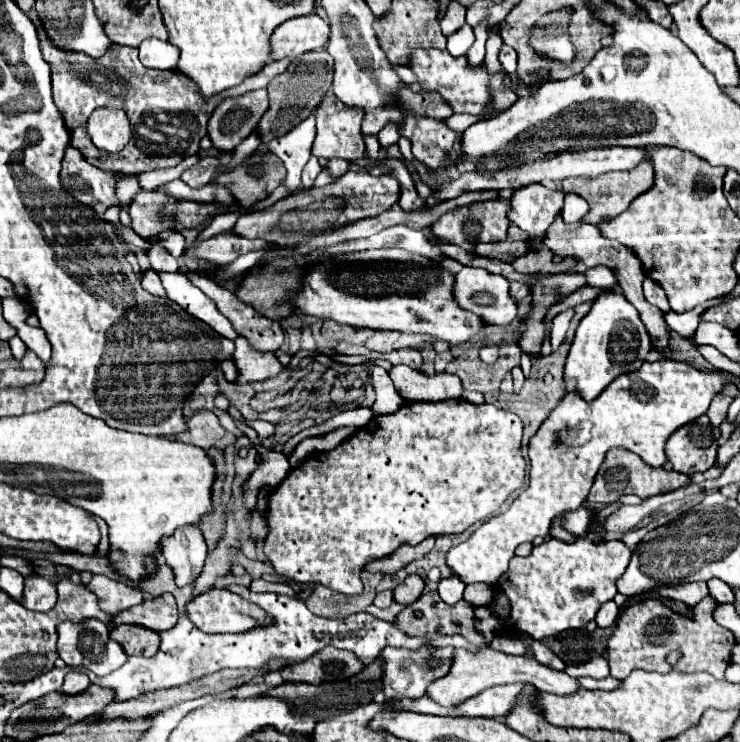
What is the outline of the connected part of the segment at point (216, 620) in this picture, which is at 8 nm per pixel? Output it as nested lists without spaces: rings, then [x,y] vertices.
[[[212,588],[204,594],[194,596],[186,604],[186,614],[202,632],[246,632],[246,630],[252,630],[256,626],[264,626],[270,622],[270,616],[256,604],[240,598],[238,594],[230,590],[218,590],[218,588]]]

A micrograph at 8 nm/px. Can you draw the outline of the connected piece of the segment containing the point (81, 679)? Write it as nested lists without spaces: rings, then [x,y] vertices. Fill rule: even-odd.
[[[70,670],[64,678],[64,686],[62,686],[62,692],[64,694],[80,694],[84,692],[86,688],[90,686],[90,680],[86,674],[78,672],[78,670]]]

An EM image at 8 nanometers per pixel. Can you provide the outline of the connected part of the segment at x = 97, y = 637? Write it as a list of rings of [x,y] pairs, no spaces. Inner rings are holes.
[[[86,618],[82,622],[62,622],[58,626],[58,656],[68,666],[82,666],[98,676],[106,676],[126,662],[126,652],[118,642],[108,636],[108,626],[96,618]]]

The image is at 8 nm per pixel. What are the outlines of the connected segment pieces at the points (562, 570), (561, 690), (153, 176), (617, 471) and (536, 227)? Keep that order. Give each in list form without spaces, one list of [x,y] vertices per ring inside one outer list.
[[[596,530],[588,532],[584,538],[576,538],[574,542],[560,542],[558,538],[548,538],[540,546],[534,546],[530,556],[526,556],[526,558],[514,556],[510,560],[510,568],[502,574],[502,578],[496,584],[510,600],[510,606],[512,606],[510,618],[494,620],[488,606],[476,606],[476,618],[478,618],[476,628],[478,628],[478,632],[484,634],[486,644],[490,644],[490,640],[498,634],[516,634],[516,630],[530,634],[534,640],[542,640],[542,638],[550,638],[550,636],[570,630],[570,628],[584,628],[590,620],[594,620],[598,608],[616,596],[616,592],[618,592],[616,580],[624,574],[624,570],[630,562],[630,556],[632,556],[632,552],[624,542],[620,542],[620,540],[606,542],[596,534]]]
[[[480,648],[476,654],[466,650],[456,650],[450,666],[450,674],[446,678],[440,678],[438,682],[432,682],[426,690],[426,696],[432,702],[438,702],[440,706],[458,706],[458,702],[466,702],[466,698],[474,698],[474,694],[480,694],[482,690],[490,686],[502,686],[502,684],[532,684],[542,692],[550,692],[556,696],[570,696],[580,690],[578,680],[568,676],[566,672],[552,670],[548,666],[542,666],[536,660],[528,660],[522,656],[510,656],[504,652],[496,652],[492,648]]]
[[[194,154],[194,156],[184,158],[184,162],[180,162],[180,164],[178,164],[178,166],[174,166],[174,168],[142,172],[142,174],[138,174],[138,178],[140,178],[140,186],[142,186],[144,190],[156,190],[158,186],[162,186],[162,184],[166,184],[166,182],[172,182],[172,180],[180,178],[184,170],[188,170],[188,168],[196,166],[198,162],[200,162],[200,156],[198,156],[198,154]]]
[[[614,448],[614,450],[608,450],[608,454],[606,454],[606,458],[604,458],[600,470],[598,470],[598,474],[596,474],[594,486],[590,490],[590,502],[612,504],[622,494],[636,494],[636,496],[640,496],[640,498],[646,500],[650,496],[672,492],[676,488],[688,486],[688,480],[690,478],[686,474],[678,474],[674,470],[664,470],[664,468],[652,468],[640,456],[634,456],[634,452],[622,450],[622,448]]]
[[[542,184],[524,186],[512,194],[512,210],[508,212],[508,218],[528,234],[530,244],[538,244],[554,216],[562,210],[562,198],[564,192],[548,190]]]

